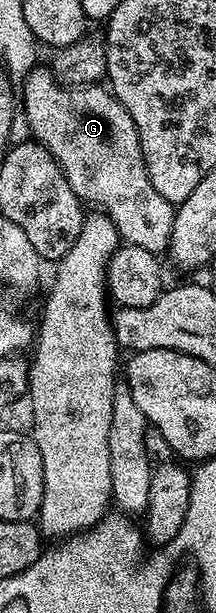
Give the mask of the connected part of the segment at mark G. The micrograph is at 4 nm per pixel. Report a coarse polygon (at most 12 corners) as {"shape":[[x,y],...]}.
{"shape":[[36,65],[31,135],[124,244],[170,248],[176,204],[106,86]]}

